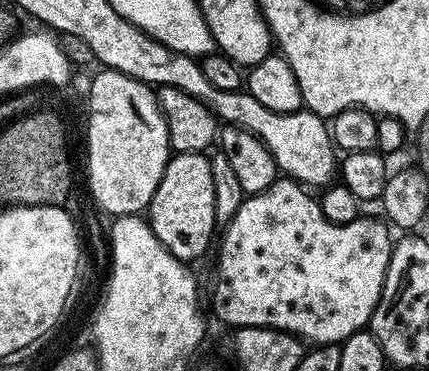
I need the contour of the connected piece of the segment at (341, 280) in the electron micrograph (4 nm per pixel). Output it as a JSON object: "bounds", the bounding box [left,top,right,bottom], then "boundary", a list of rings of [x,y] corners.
{"bounds":[213,178,395,346],"boundary":[[[278,178],[273,181],[273,184],[267,190],[263,190],[262,192],[254,192],[252,194],[246,195],[245,200],[239,206],[239,210],[235,210],[235,214],[232,218],[229,219],[228,224],[224,225],[222,234],[219,236],[219,244],[221,240],[221,249],[217,252],[217,277],[213,280],[213,312],[218,316],[219,319],[222,320],[225,324],[233,324],[232,327],[234,329],[238,328],[277,328],[280,332],[290,332],[292,336],[299,336],[302,340],[308,342],[310,345],[316,346],[319,344],[341,344],[350,336],[351,334],[355,334],[356,332],[362,331],[368,325],[369,320],[373,316],[373,311],[375,310],[375,306],[379,302],[379,298],[381,297],[381,291],[383,290],[383,282],[385,281],[385,271],[387,270],[387,266],[389,265],[389,255],[393,252],[393,245],[395,243],[394,237],[389,237],[389,232],[391,233],[391,228],[388,223],[384,219],[378,218],[378,220],[372,220],[368,214],[362,215],[360,218],[352,220],[351,222],[347,222],[346,224],[333,224],[329,221],[328,218],[323,214],[323,210],[321,209],[320,203],[316,199],[313,200],[308,196],[310,193],[306,191],[302,185],[298,184],[297,181],[291,180],[288,178]]]}

